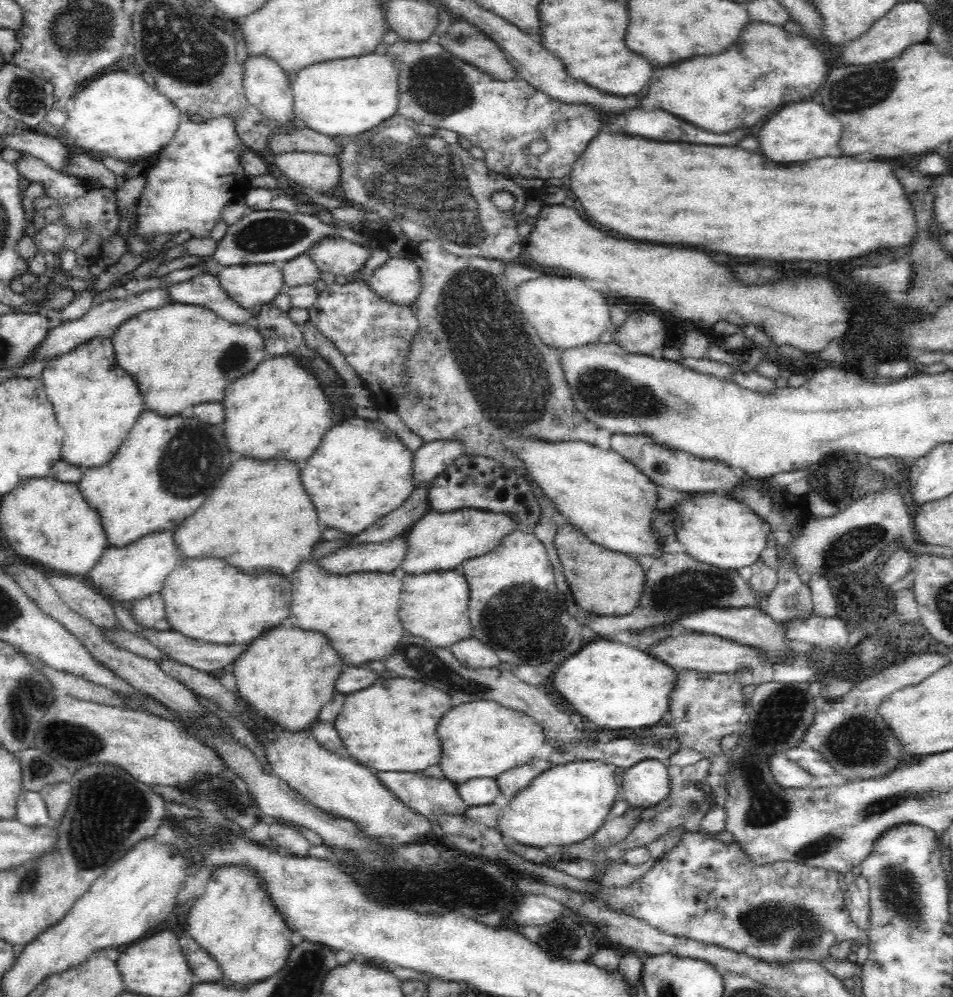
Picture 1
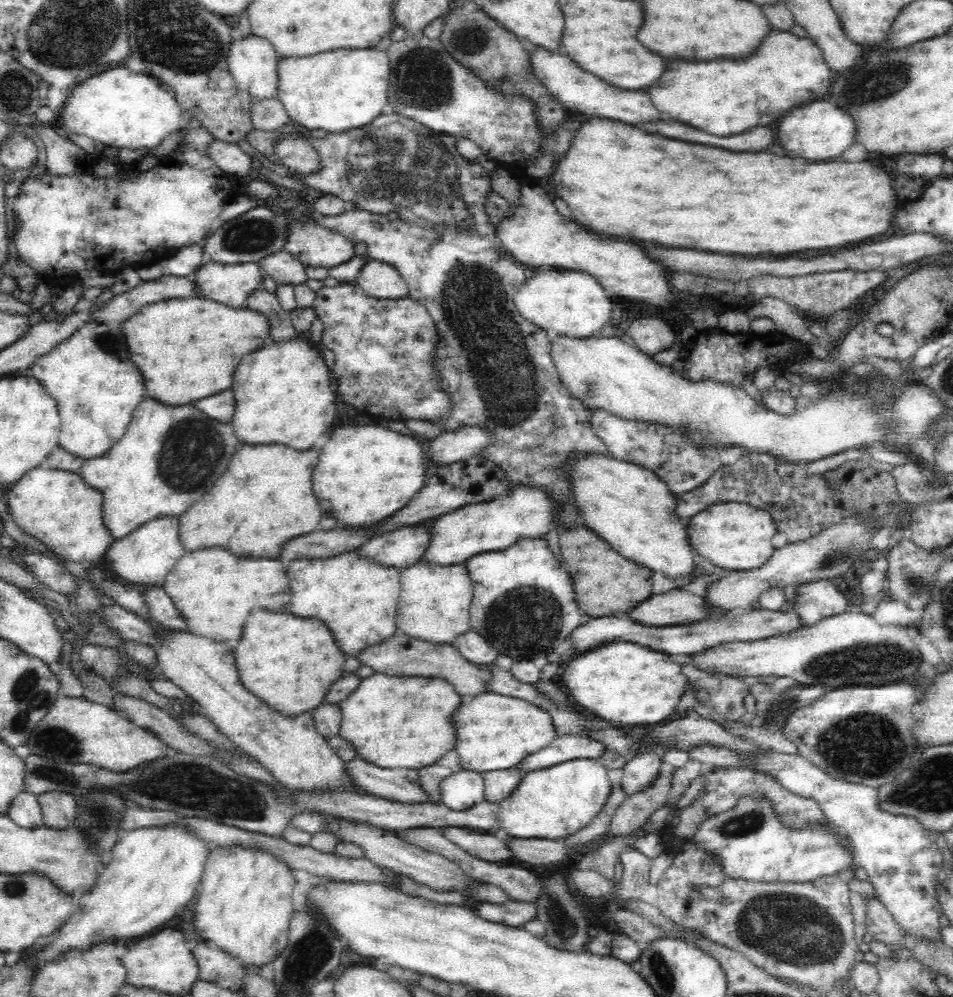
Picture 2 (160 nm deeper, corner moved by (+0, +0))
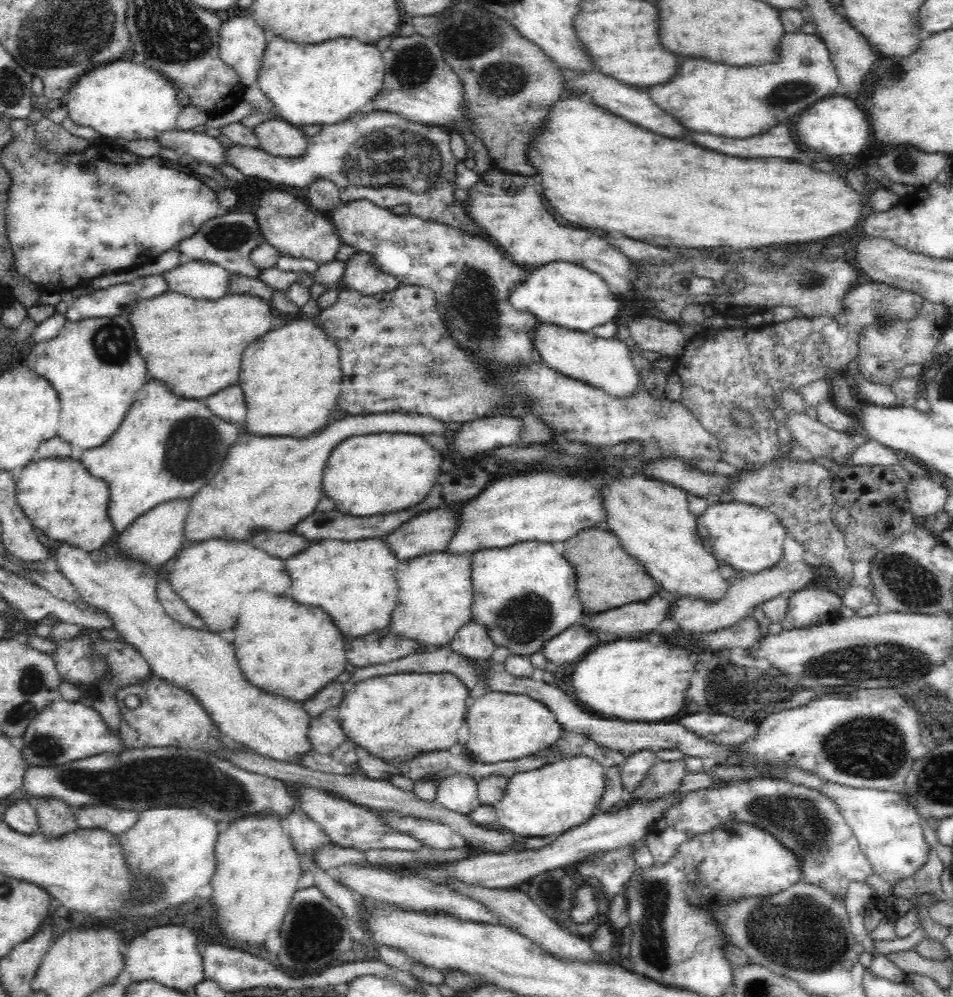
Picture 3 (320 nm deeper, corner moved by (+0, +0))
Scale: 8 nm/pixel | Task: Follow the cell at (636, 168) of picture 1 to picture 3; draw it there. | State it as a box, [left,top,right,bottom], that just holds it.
[526,94,869,250]

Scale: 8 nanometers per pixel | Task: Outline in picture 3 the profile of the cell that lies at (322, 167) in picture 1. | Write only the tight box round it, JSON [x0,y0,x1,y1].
[250,119,308,158]

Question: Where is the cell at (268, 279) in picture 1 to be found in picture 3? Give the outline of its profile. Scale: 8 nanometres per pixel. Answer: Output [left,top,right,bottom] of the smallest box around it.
[160,259,230,300]

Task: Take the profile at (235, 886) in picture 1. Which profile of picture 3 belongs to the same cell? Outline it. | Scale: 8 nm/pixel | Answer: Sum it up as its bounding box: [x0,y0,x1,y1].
[209,813,301,947]

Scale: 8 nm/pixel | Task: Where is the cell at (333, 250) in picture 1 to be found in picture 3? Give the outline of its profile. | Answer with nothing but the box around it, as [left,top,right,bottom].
[248,188,342,263]

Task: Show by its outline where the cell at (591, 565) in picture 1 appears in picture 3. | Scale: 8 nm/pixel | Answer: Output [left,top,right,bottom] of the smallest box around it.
[564,526,660,614]

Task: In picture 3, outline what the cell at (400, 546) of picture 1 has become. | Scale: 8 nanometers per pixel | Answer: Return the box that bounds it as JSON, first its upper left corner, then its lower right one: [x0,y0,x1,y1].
[385,505,461,561]

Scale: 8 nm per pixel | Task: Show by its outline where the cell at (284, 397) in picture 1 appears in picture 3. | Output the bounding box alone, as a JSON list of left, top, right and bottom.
[240,314,341,438]

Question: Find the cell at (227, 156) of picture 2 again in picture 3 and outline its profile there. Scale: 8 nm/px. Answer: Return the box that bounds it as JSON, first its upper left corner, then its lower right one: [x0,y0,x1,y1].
[154,128,226,166]

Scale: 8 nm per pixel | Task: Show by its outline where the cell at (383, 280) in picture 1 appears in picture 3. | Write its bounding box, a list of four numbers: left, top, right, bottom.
[342,250,399,295]

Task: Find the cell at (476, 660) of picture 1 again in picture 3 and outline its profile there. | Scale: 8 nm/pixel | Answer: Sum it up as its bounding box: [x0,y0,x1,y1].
[448,620,496,660]

